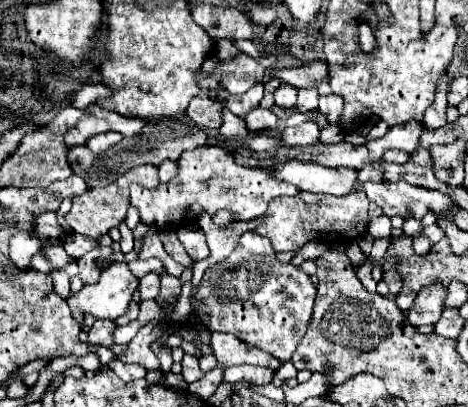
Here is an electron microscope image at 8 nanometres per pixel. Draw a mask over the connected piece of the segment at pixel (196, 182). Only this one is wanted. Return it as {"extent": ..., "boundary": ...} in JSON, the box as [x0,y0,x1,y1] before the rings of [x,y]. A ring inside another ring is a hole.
{"extent":[131,146,301,230],"boundary":[[[199,146],[187,150],[177,160],[177,174],[155,188],[145,188],[141,184],[131,184],[131,206],[141,214],[141,220],[147,224],[157,224],[161,230],[179,228],[195,220],[203,210],[215,214],[217,210],[227,210],[239,220],[253,220],[265,214],[267,204],[277,196],[295,196],[301,192],[293,184],[279,180],[267,168],[243,168],[233,164],[231,154],[221,146]]]}

